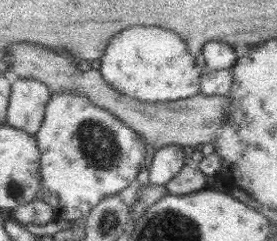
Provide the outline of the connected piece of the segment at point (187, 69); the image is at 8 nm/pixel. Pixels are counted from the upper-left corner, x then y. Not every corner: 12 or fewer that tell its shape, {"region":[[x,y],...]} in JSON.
{"region":[[132,27],[102,74],[147,102],[202,94],[188,43],[164,27]]}

